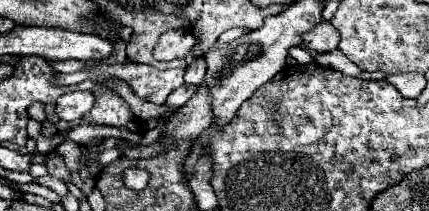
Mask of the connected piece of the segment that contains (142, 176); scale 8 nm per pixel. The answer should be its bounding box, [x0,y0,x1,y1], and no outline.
[124,168,148,190]

